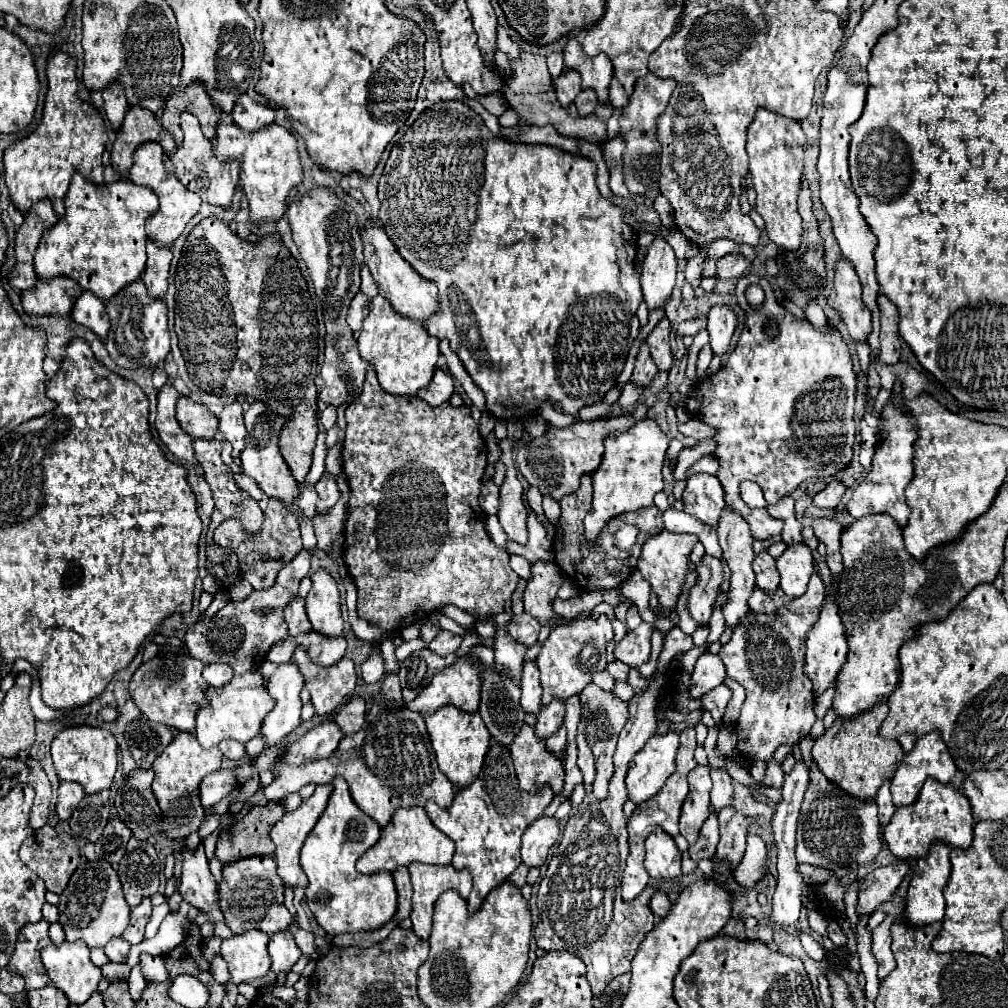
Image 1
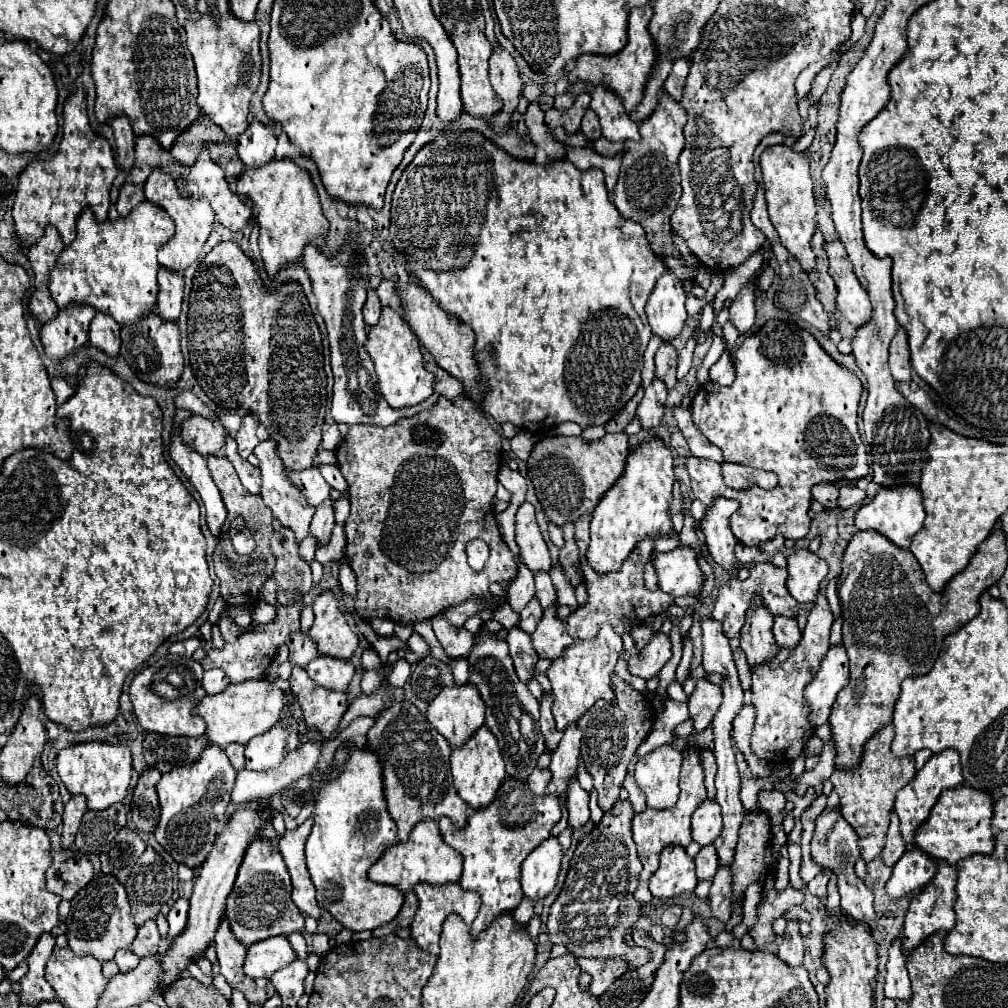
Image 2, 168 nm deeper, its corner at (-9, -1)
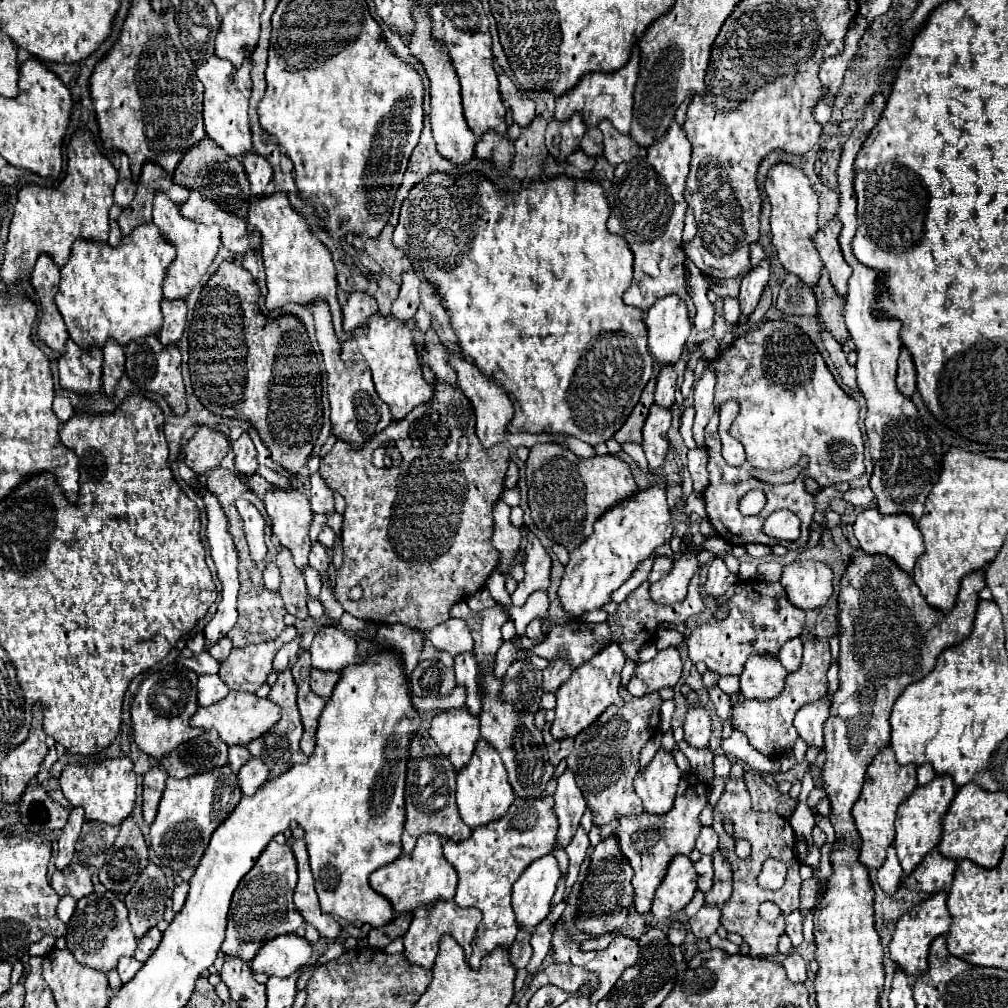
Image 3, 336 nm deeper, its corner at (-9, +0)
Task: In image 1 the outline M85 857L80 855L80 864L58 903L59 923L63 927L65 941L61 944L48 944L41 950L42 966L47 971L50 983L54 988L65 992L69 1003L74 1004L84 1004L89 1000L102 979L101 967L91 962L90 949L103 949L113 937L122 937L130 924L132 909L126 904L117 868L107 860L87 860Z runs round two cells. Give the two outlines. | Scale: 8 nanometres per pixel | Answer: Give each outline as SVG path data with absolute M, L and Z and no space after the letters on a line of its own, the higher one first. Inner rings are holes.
M80 855L80 864L60 895L59 923L63 927L67 942L82 940L90 949L103 949L113 937L122 937L130 924L132 907L126 904L117 868L107 860L87 860L85 857Z
M65 940L61 944L48 944L45 949L41 950L41 962L52 986L65 992L69 1003L84 1004L97 991L99 980L102 979L101 967L91 962L90 948L82 943L82 940L73 943Z

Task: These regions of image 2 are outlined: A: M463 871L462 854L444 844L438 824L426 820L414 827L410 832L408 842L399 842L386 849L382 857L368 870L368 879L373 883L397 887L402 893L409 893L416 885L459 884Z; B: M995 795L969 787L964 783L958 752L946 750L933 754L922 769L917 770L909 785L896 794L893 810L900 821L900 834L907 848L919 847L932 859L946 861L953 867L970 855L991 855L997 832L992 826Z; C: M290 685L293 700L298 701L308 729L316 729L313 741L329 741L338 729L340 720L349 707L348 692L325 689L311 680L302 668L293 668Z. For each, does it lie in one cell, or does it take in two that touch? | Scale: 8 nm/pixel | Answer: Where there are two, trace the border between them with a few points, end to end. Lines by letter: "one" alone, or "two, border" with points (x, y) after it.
A: one
B: two, border (963, 783), (946, 788), (939, 795), (929, 814), (915, 831), (915, 845)
C: one

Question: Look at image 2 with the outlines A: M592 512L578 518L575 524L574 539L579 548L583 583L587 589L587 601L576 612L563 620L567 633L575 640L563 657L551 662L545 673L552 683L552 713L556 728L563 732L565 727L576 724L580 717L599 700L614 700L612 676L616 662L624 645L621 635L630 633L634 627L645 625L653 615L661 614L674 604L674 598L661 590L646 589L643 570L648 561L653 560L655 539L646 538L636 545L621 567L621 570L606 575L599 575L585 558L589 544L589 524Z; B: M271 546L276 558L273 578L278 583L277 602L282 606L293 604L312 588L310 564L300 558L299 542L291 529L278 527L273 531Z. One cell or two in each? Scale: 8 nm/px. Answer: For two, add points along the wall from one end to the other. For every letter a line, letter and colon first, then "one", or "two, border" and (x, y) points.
A: two, border (620, 636), (609, 624), (604, 623), (592, 638), (575, 640)
B: one

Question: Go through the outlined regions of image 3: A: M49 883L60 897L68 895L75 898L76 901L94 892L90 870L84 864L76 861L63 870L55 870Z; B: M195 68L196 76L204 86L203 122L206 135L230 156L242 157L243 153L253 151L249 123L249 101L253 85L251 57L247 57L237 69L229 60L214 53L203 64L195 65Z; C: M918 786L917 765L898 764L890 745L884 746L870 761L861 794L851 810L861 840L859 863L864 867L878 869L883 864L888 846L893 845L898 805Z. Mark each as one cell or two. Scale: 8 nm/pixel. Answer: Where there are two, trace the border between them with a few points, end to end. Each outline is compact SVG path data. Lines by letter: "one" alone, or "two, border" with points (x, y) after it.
A: one
B: one
C: one

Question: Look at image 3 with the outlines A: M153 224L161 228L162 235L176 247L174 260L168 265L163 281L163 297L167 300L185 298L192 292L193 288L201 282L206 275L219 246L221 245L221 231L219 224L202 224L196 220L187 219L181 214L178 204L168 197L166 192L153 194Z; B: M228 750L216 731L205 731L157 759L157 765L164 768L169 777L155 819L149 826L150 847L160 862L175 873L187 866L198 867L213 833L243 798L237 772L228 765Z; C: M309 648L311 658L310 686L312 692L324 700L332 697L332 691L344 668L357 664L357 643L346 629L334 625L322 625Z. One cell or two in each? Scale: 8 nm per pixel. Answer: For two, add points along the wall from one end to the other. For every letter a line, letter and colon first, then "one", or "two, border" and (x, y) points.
A: one
B: two, border (227, 765), (223, 764), (198, 774), (180, 778), (169, 777)
C: two, border (313, 668), (327, 670), (340, 672)

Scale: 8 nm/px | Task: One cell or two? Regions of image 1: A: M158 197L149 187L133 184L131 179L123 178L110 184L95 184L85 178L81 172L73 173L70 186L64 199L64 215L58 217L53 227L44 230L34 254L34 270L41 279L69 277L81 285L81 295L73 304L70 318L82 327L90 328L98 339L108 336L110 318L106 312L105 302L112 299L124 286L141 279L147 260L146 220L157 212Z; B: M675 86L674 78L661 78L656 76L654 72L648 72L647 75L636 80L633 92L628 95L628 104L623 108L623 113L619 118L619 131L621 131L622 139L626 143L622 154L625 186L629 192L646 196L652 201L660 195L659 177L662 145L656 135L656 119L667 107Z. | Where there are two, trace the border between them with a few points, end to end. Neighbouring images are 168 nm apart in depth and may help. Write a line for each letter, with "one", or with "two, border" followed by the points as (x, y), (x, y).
A: two, border (82, 290), (90, 291), (104, 302)
B: one

